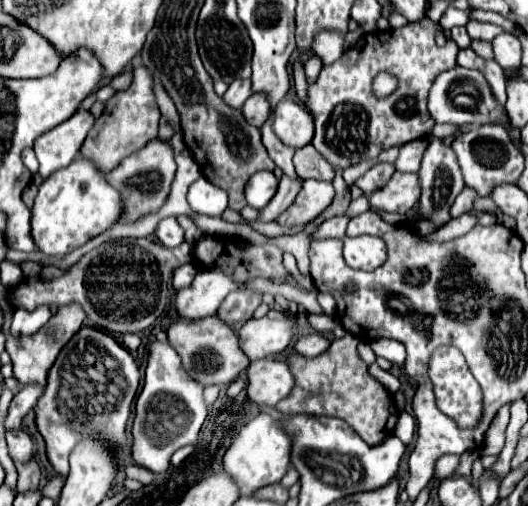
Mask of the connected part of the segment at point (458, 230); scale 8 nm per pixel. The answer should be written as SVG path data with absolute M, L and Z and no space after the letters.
M467 213L467 215L461 215L457 219L451 219L443 229L439 229L433 235L429 235L429 239L433 239L433 241L451 241L455 237L465 235L475 225L477 225L477 215L475 213Z

